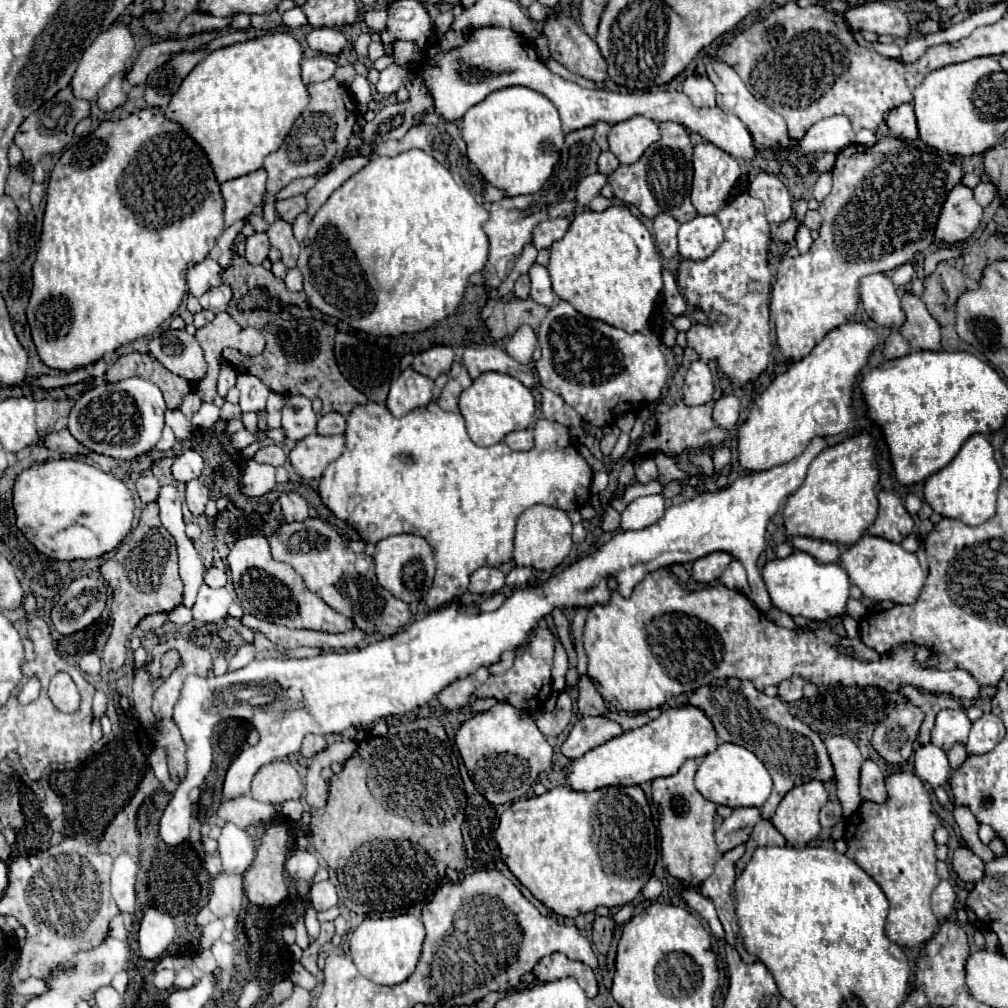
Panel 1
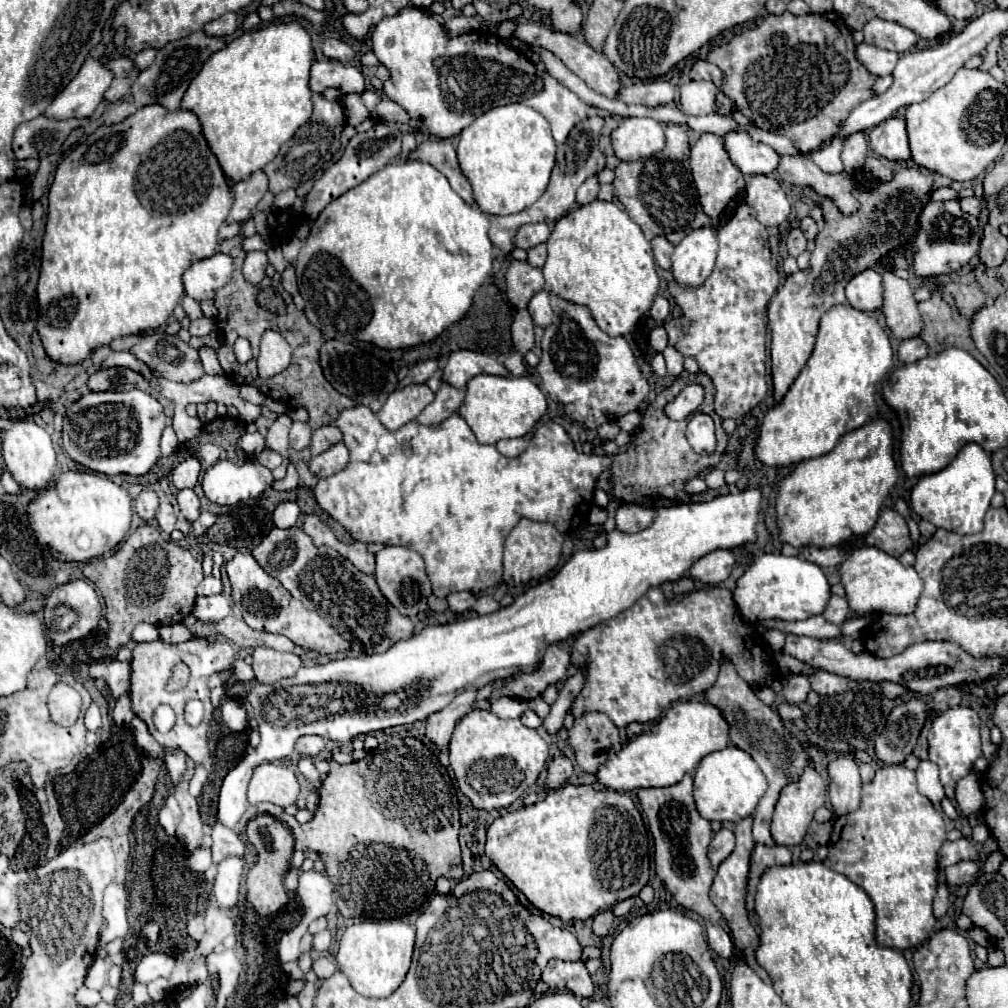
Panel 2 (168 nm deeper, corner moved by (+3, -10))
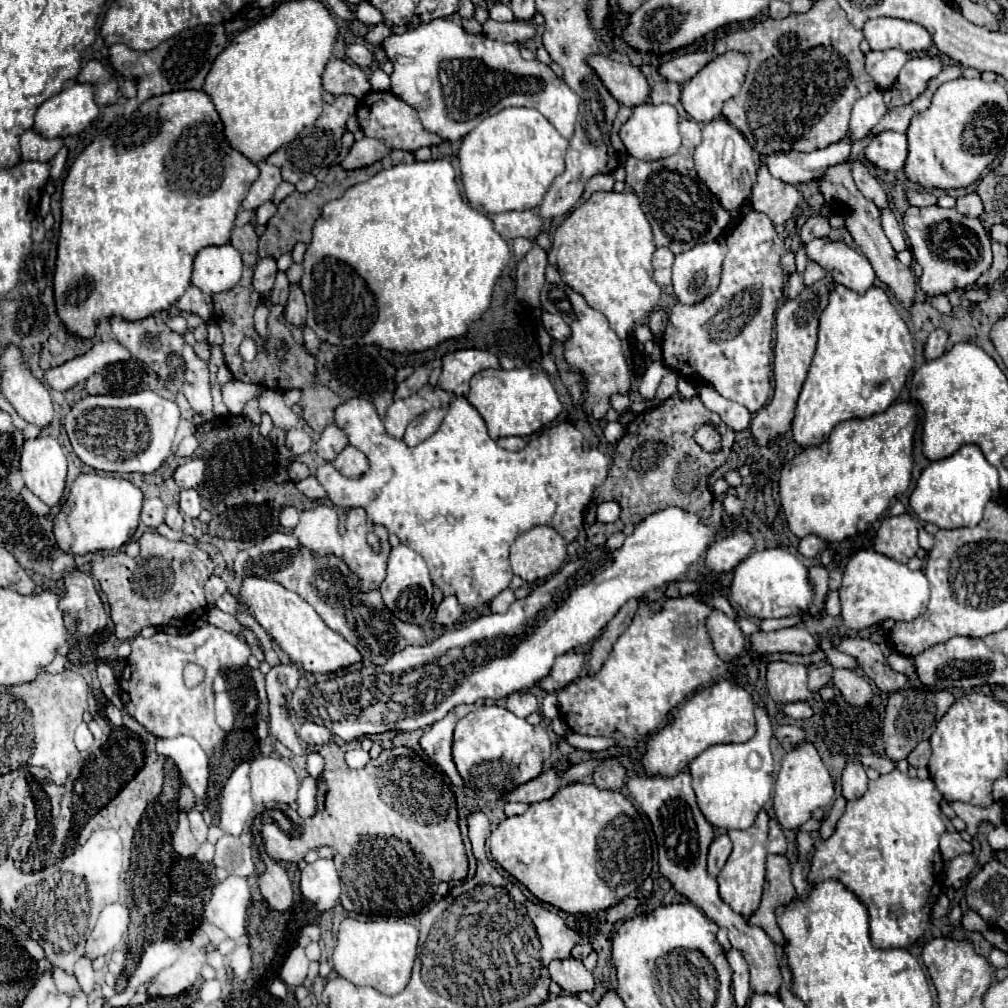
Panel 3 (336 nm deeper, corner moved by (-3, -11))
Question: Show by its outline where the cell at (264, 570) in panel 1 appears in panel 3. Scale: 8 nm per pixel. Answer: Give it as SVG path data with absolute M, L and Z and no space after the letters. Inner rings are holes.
M246 576L240 586L240 600L246 604L248 612L258 620L258 624L274 638L274 642L280 644L280 648L290 656L290 660L302 664L304 670L312 674L336 672L362 660L360 652L338 632L330 630L308 602L304 602L298 594L286 590L274 580Z

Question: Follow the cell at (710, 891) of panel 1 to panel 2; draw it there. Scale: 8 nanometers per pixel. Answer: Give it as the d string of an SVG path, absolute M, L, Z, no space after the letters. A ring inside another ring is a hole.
M746 817L738 823L734 823L732 827L728 827L730 831L734 831L736 835L736 849L730 853L728 859L722 861L722 865L718 867L716 871L716 877L714 877L714 885L710 889L710 899L712 903L718 907L718 911L728 919L730 923L730 929L732 929L732 935L734 935L734 943L738 943L738 949L742 951L746 963L758 973L758 977L764 981L764 983L770 983L772 979L768 977L768 973L756 963L756 949L758 949L758 933L756 933L756 927L754 923L750 921L750 915L746 911L746 879L748 879L748 871L750 871L750 855L754 851L754 839L752 839L752 817Z

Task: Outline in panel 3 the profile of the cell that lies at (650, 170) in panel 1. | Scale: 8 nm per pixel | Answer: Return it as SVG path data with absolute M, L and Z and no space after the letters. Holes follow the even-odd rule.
M694 120L680 122L682 146L674 156L642 162L638 158L626 160L626 184L640 198L642 210L652 226L656 246L668 246L674 254L680 254L704 240L716 240L718 234L726 228L730 216L720 206L716 196L706 188L706 184L698 178L692 162L694 148L700 144L700 126Z

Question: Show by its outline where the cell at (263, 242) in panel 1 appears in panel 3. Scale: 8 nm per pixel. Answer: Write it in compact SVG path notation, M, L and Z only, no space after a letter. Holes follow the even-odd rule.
M260 258L254 270L254 278L252 284L256 288L256 292L260 292L262 296L268 296L272 286L274 286L274 278L276 278L276 260L274 258Z

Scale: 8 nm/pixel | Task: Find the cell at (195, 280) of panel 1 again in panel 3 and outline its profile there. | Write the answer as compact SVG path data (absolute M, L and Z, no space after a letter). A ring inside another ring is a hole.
M232 244L208 246L196 254L192 284L212 296L234 288L240 282L242 258Z

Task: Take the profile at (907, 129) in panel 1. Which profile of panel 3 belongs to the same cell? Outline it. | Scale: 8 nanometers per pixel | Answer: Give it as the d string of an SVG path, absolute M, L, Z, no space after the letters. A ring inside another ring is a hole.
M884 130L878 136L872 138L872 142L864 150L866 160L874 162L876 166L896 172L902 170L908 158L908 144L906 144L906 134L894 132L894 130Z

